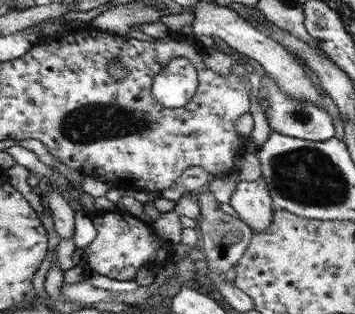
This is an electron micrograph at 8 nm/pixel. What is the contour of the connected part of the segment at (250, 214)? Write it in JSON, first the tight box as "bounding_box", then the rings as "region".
{"bounding_box":[229,176,274,233],"region":[[[264,176],[255,181],[238,182],[229,204],[253,233],[265,230],[270,225],[274,209]]]}

